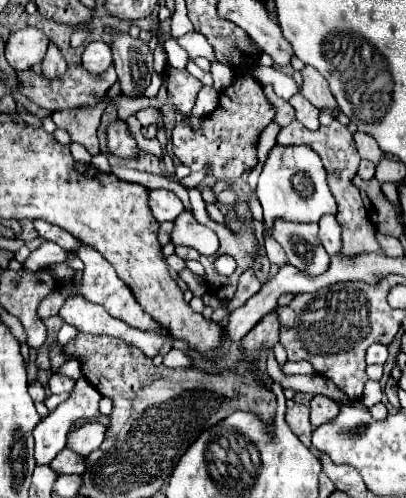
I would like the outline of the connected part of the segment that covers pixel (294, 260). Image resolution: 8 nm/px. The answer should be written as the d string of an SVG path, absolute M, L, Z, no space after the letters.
M283 218L273 222L273 238L283 246L289 264L309 276L319 276L329 268L329 254L319 242L317 230L317 224L289 222Z

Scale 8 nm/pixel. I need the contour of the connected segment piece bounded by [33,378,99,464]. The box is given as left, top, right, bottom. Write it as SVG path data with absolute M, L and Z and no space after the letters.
M79 378L69 398L57 406L47 418L33 430L35 436L35 460L37 464L49 464L59 450L67 444L71 424L79 418L93 418L99 414L99 394L93 384Z

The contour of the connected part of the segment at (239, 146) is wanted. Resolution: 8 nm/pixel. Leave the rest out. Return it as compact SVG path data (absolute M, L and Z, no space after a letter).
M249 74L235 76L231 86L219 96L219 104L213 110L213 114L205 118L201 130L191 130L187 120L173 130L173 154L181 160L181 164L189 166L191 172L209 166L211 174L217 180L235 182L245 170L255 168L257 150L253 148L253 144L259 140L259 134L271 120L273 106L265 100L263 88L257 84L257 80Z

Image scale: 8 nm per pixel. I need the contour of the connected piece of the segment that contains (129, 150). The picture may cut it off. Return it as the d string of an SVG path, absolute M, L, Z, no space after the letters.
M113 122L107 128L107 146L109 152L119 158L137 158L139 148L135 138L129 134L127 122Z

